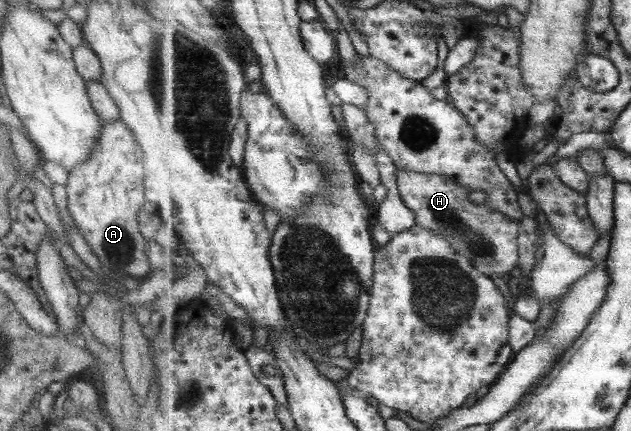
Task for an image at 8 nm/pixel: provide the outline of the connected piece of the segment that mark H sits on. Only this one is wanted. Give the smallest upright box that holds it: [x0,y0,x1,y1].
[398,170,523,278]

